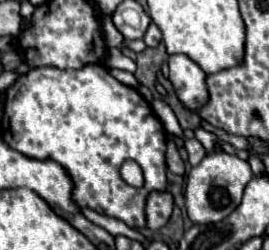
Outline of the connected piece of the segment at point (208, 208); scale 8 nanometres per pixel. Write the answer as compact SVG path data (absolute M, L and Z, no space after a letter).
M217 150L211 156L205 156L201 164L197 164L189 176L187 176L187 186L185 186L185 208L187 216L193 224L211 224L211 222L221 222L231 214L241 198L247 182L253 178L253 172L249 164L235 154L225 154Z

